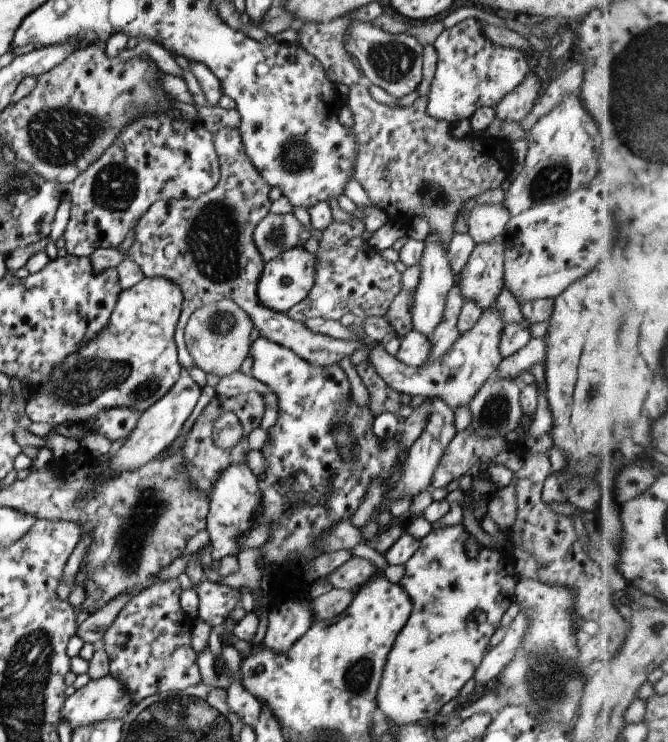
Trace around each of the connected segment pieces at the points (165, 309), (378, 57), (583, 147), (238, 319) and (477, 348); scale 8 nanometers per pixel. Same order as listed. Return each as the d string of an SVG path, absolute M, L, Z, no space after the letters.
M145 276L140 282L138 282L138 284L123 289L120 296L118 296L108 326L106 326L96 338L92 338L90 342L86 342L80 350L76 350L76 352L73 352L70 356L66 356L62 364L56 365L56 368L52 370L52 376L50 376L50 378L48 378L48 380L35 391L30 399L26 400L25 415L30 418L33 423L53 424L53 426L58 426L64 423L74 423L78 425L83 424L86 420L90 420L92 416L96 416L96 414L102 410L118 408L118 406L122 406L122 408L132 408L132 410L138 410L138 412L142 413L147 408L150 408L150 406L155 402L158 402L158 400L160 400L172 388L172 386L178 382L178 378L182 376L181 372L183 371L183 368L178 360L177 346L175 343L175 328L182 312L182 301L182 290L178 288L178 284L174 284L174 282L170 282L170 280L166 280L166 278L162 277Z
M353 21L346 30L344 46L362 74L392 98L400 100L420 87L423 80L423 46L407 32L391 34L371 22Z
M579 94L575 97L566 96L552 112L540 118L526 135L528 152L525 163L512 174L511 185L502 201L511 217L533 206L557 203L568 198L581 186L590 184L600 170L600 154L594 152L598 128L592 116L586 112Z
M232 299L205 304L195 310L185 326L185 345L194 360L194 365L216 376L228 376L240 370L249 356L252 320Z
M492 305L488 310L482 311L480 320L472 326L472 330L461 334L460 338L456 340L456 344L434 364L418 368L408 366L386 352L384 345L380 344L369 350L366 362L372 364L374 372L380 376L383 382L386 382L390 389L402 394L410 394L412 397L418 394L430 397L438 396L455 411L458 407L471 403L488 376L495 374L495 370L502 362L503 358L500 356L498 344L500 344L504 326L502 314Z

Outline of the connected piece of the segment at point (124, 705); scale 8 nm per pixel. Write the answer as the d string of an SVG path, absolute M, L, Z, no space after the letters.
M112 674L92 680L67 697L60 718L72 726L88 726L94 722L126 718L134 708L132 696L124 684L120 684Z

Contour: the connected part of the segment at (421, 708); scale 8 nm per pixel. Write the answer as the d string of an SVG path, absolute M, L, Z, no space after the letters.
M462 522L456 525L446 526L445 528L431 530L424 538L419 540L420 548L416 550L416 554L414 554L405 564L404 576L400 579L399 584L402 584L402 588L408 592L408 596L410 596L410 600L412 600L412 614L410 614L406 626L402 628L402 632L396 636L396 642L392 644L392 650L390 650L388 660L386 660L386 664L384 664L382 680L380 680L380 686L378 686L378 688L380 688L380 690L378 690L378 708L380 708L387 718L390 718L390 721L394 723L409 725L418 722L418 720L433 717L440 712L440 708L442 708L446 702L450 702L452 698L458 697L463 691L469 688L476 668L480 666L482 658L484 658L485 654L488 652L488 646L490 646L488 642L490 642L492 634L500 627L502 615L506 612L515 598L516 584L518 579L522 578L515 572L515 559L502 549L490 548L481 542L478 542L478 546L480 546L478 556L471 558L466 551L466 542L472 537L472 534L468 532L466 526L464 526Z

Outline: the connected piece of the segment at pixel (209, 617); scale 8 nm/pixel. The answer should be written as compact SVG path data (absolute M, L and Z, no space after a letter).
M207 578L194 589L199 596L198 615L206 624L222 626L234 606L240 602L239 588L231 588Z

